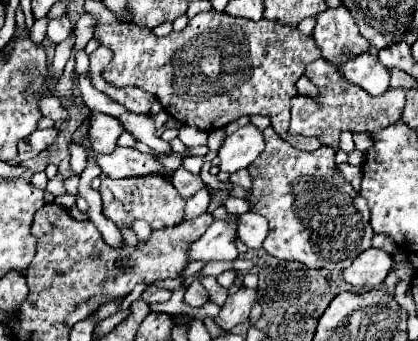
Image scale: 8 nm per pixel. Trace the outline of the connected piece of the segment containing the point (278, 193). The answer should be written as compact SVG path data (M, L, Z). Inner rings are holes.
M271 126L263 130L263 138L265 150L247 168L251 174L251 188L245 190L234 186L230 190L230 196L247 200L251 212L257 212L269 220L269 236L263 242L263 250L281 260L303 262L309 268L327 268L337 272L345 270L361 252L371 248L373 230L369 226L367 202L335 168L335 150L321 146L315 152L301 152L283 140Z

